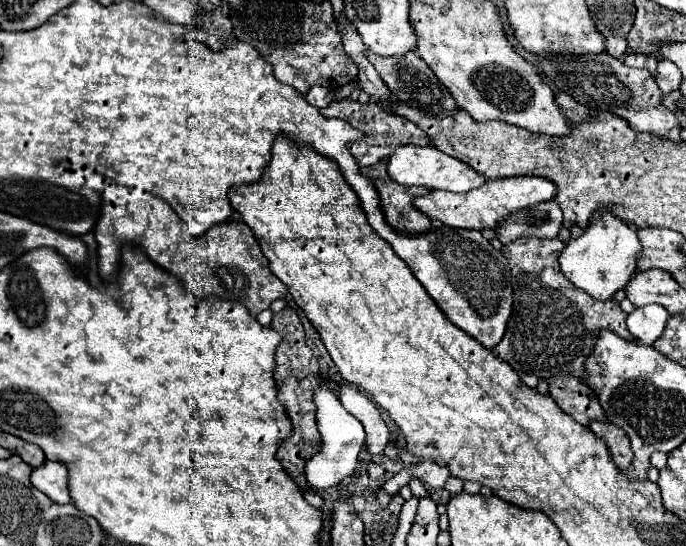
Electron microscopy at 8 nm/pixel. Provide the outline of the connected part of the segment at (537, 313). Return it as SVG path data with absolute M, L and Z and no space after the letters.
M517 238L515 242L501 246L501 252L511 266L513 314L507 322L503 340L491 352L513 366L515 372L535 374L537 378L557 374L583 378L583 362L591 354L601 328L607 328L625 340L633 340L625 326L627 314L617 302L595 300L563 276L559 266L563 248L565 242L559 238Z

